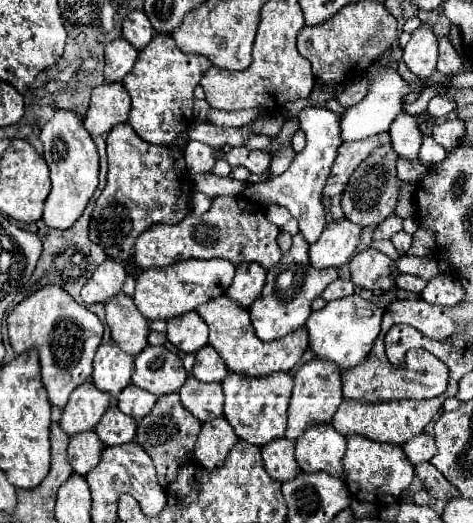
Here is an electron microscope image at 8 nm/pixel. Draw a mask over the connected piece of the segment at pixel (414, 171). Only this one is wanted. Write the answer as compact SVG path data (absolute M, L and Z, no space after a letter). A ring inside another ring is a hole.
M399 159L399 167L397 167L397 171L399 171L399 179L409 181L409 183L417 183L423 175L427 175L429 169L427 169L425 165L421 165L421 161L407 163L407 161Z

